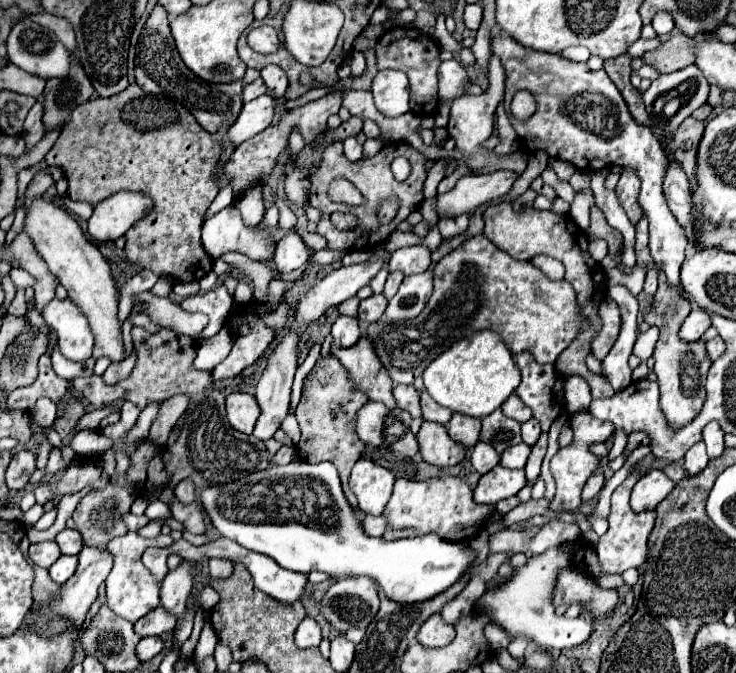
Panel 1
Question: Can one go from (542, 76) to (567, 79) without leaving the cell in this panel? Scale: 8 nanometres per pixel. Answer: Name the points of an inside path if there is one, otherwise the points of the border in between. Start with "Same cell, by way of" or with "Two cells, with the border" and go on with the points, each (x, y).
Same cell, by way of (557, 80)

